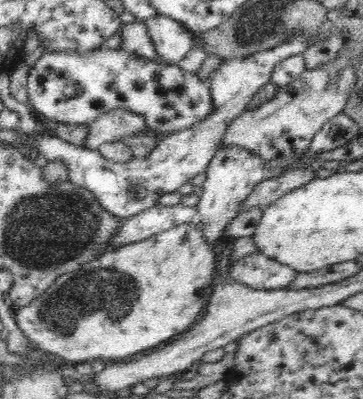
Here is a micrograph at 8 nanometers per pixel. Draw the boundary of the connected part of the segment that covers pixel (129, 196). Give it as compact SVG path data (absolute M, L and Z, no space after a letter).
M299 31L291 41L281 43L273 49L260 51L241 59L222 60L208 79L207 85L210 87L213 100L211 113L203 121L169 134L158 142L149 157L141 157L141 159L134 157L125 162L113 162L105 159L98 150L67 143L59 136L51 137L45 132L39 134L34 132L36 141L32 143L37 145L40 155L44 155L49 162L61 160L69 170L69 182L95 194L107 212L119 218L131 218L144 209L156 206L158 199L165 195L165 192L177 191L189 179L206 171L209 162L217 153L217 145L221 143L227 127L231 125L233 119L237 119L245 112L247 103L253 99L257 90L270 82L277 63L291 55L303 53L311 42L311 39L304 37Z

